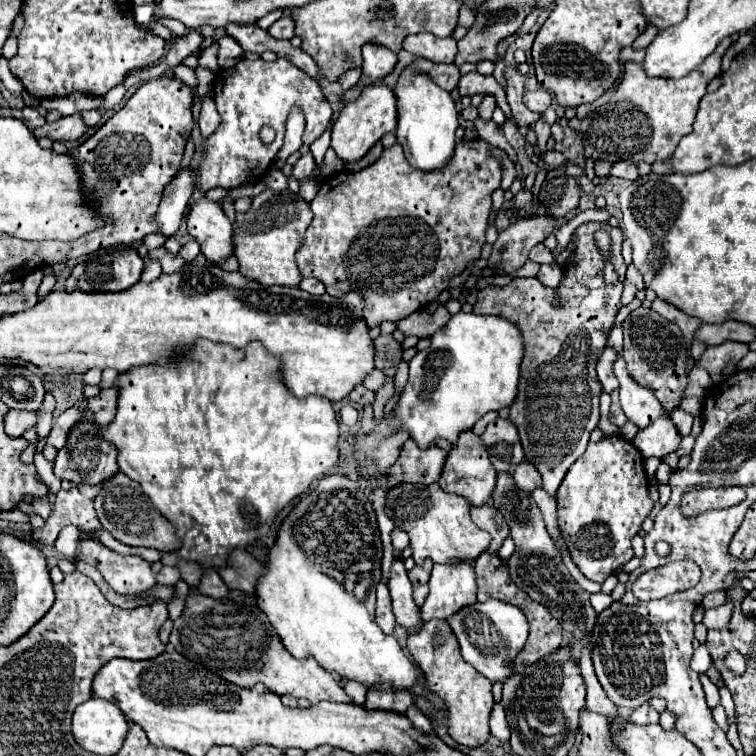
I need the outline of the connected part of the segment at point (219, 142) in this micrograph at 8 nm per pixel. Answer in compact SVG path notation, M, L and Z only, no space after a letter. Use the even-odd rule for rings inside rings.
M261 58L255 62L241 60L237 66L229 68L229 76L227 70L217 76L213 92L221 124L209 138L201 136L201 142L197 146L197 150L201 148L201 158L193 174L195 188L201 192L207 192L211 188L231 190L247 182L263 180L277 152L283 148L285 122L293 106L301 108L303 112L323 112L323 132L331 124L333 112L321 92L319 82L303 74L303 70L299 70L285 58L277 58L275 62L265 62ZM263 126L271 126L275 130L275 140L271 144L265 144L259 138L259 130Z

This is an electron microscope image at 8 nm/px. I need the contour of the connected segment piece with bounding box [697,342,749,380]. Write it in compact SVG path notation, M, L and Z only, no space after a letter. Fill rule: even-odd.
M723 342L719 346L709 346L701 358L697 360L697 364L701 368L705 368L713 380L721 378L721 372L729 366L729 364L739 364L741 358L749 352L747 344L741 342Z

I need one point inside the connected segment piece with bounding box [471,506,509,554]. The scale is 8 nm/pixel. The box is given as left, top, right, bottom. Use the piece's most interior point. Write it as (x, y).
(488, 518)

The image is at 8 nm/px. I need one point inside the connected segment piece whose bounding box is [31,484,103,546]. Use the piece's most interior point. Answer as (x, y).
(71, 507)

